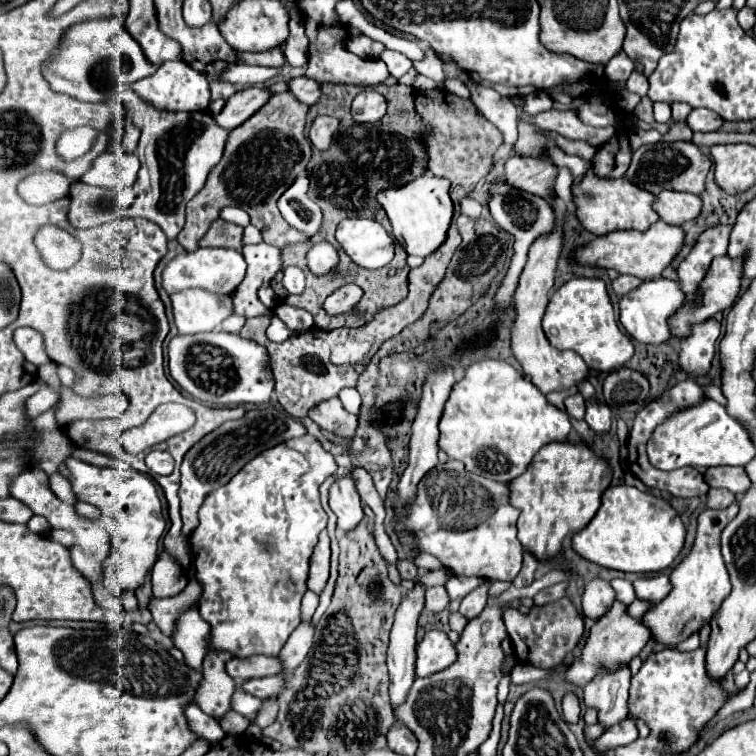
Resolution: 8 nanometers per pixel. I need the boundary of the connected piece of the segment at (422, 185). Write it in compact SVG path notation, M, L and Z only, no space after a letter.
M425 171L423 175L401 187L383 189L381 193L377 193L377 203L385 209L393 225L395 239L401 243L403 237L403 249L407 251L407 255L427 257L429 253L433 253L433 249L437 249L445 241L453 217L453 201L449 197L447 179L435 177L429 171Z

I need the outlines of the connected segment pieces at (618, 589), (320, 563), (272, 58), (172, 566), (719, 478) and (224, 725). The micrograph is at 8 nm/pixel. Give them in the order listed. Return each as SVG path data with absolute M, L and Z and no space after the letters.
M613 579L613 581L611 581L611 587L615 589L617 599L621 599L625 605L633 603L633 599L635 599L635 589L633 589L631 581L627 581L627 579Z
M327 531L319 533L319 543L311 555L311 569L309 569L309 581L307 587L315 593L321 593L327 577L329 577L329 537Z
M281 47L279 49L273 49L273 51L263 51L263 53L257 53L257 57L249 57L247 53L237 53L239 55L239 63L245 63L245 65L263 65L263 67L283 67L285 59L281 57Z
M163 551L159 561L153 565L151 573L151 589L155 597L173 597L181 593L187 585L187 577L181 575L177 563Z
M709 467L703 477L709 487L723 487L733 495L745 493L745 489L751 485L743 467Z
M231 707L221 719L217 719L217 721L219 721L221 729L223 729L227 735L241 735L241 733L247 731L247 727L249 727L249 723L251 723L247 717L243 717L243 715L239 715L237 711L233 711L233 707Z

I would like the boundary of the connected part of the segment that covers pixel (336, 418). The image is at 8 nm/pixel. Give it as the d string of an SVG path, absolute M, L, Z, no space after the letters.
M337 397L317 403L309 411L309 419L313 419L321 429L327 429L339 437L351 437L357 427L357 415L349 413Z

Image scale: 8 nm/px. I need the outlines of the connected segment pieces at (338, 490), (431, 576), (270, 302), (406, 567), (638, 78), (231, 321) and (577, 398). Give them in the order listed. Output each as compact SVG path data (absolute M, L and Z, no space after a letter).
M337 477L329 489L329 507L337 515L337 529L349 531L363 517L363 509L359 503L359 493L355 489L353 479Z
M437 569L437 571L425 573L425 583L427 583L427 587L433 587L433 585L445 585L449 577L451 577L451 573L449 573L447 569Z
M263 284L258 292L257 295L259 300L266 306L266 307L275 307L279 301L277 301L277 297L273 295L273 290L269 284Z
M399 559L397 561L397 571L399 571L401 579L413 579L415 573L417 573L413 561L409 561L409 559Z
M634 70L627 80L626 89L643 97L647 95L649 89L648 78L642 73Z
M232 315L223 321L221 329L223 329L223 331L229 331L229 333L233 333L233 331L235 331L235 333L239 333L239 329L243 327L245 322L246 319L240 316Z
M579 393L571 395L571 397L565 399L565 409L567 409L567 413L569 413L571 417L583 419L583 415L585 415L585 399L583 399Z

